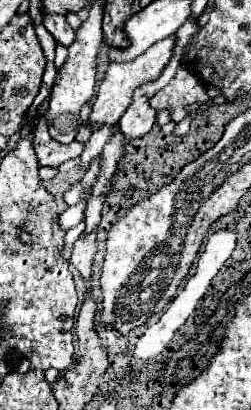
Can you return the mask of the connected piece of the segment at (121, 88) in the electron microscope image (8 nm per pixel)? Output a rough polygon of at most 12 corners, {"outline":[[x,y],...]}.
{"outline":[[177,37],[127,63],[111,63],[91,121],[115,125],[133,91],[155,81]]}

